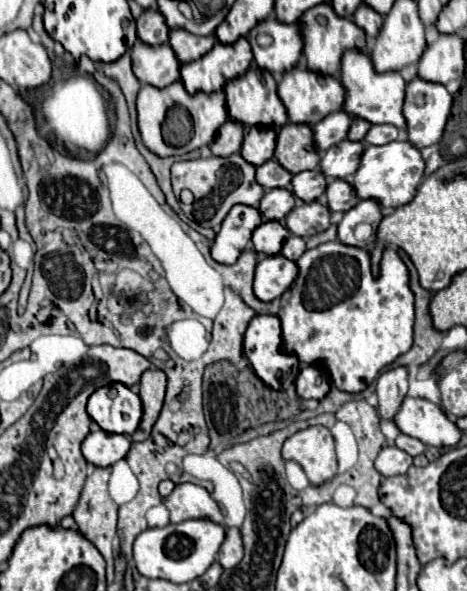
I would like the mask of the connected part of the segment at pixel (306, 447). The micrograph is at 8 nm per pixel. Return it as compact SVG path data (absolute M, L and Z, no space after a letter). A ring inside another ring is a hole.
M322 425L296 431L292 437L288 437L282 447L282 457L298 461L314 485L334 477L338 469L334 437Z

